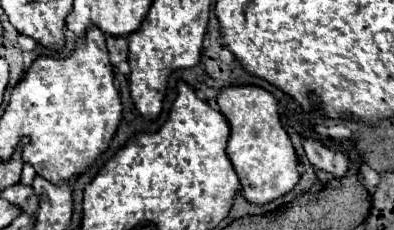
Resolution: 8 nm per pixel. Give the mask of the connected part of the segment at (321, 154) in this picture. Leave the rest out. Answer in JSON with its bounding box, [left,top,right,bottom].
[305,140,337,180]

